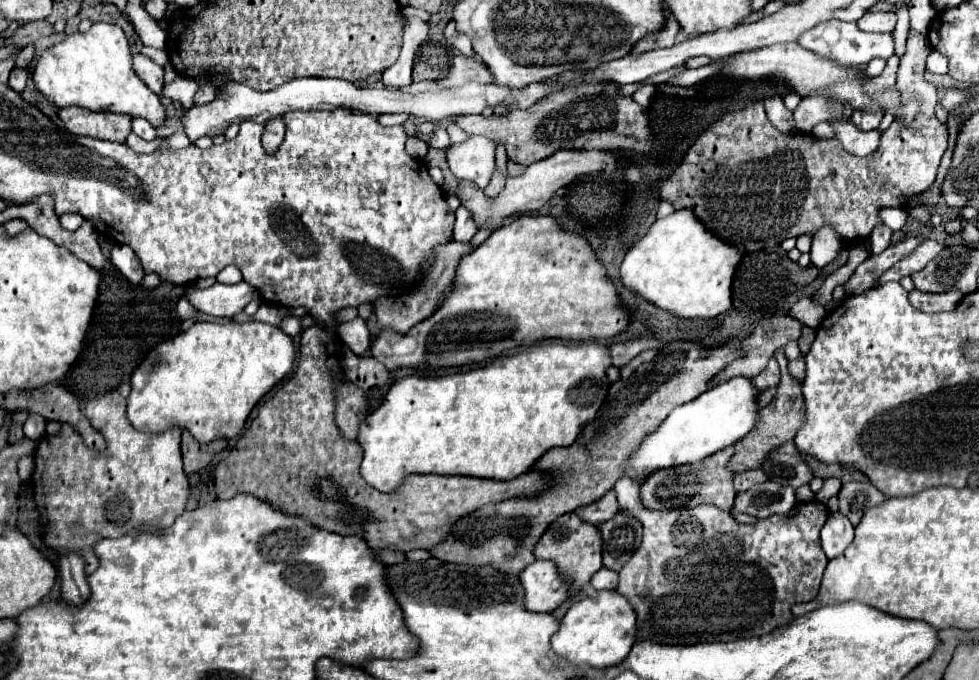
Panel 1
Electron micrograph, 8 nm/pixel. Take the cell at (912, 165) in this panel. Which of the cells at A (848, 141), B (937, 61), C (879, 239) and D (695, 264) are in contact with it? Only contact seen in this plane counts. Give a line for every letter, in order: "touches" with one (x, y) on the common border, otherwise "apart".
A: touches (856, 154)
B: touches (926, 59)
C: touches (873, 229)
D: touches (710, 230)

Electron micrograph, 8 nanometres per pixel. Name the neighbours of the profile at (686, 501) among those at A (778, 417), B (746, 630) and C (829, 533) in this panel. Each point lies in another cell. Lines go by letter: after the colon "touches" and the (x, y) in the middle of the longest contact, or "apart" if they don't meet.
A: touches (730, 460)
B: touches (677, 508)
C: apart

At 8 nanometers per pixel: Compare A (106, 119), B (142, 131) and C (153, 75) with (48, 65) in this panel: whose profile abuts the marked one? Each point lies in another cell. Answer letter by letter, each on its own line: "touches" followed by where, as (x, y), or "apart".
A: touches (96, 111)
B: touches (146, 121)
C: touches (141, 79)

